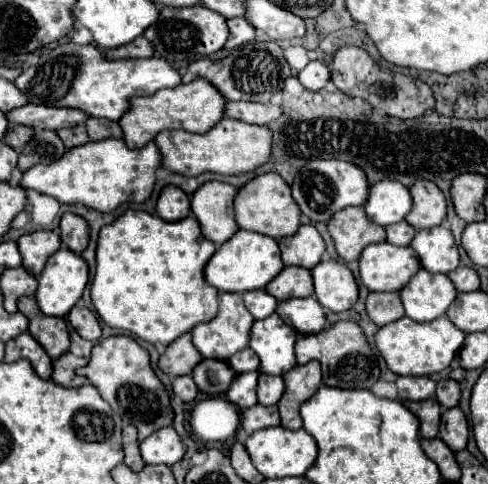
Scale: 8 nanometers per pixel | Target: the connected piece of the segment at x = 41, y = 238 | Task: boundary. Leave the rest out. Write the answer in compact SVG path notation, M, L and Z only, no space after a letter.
M41 230L21 236L17 244L23 256L23 268L37 278L43 272L47 258L61 248L61 238L57 232Z

